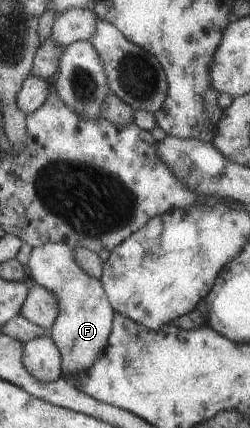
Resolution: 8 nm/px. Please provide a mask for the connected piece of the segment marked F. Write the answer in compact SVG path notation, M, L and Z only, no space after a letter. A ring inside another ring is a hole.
M49 242L32 248L27 269L31 283L49 288L56 293L60 305L60 317L51 328L51 336L60 347L62 353L62 368L65 376L73 376L80 372L87 372L96 365L100 355L107 353L110 335L112 334L116 309L112 306L104 283L100 278L89 275L78 263L74 249L65 242Z

